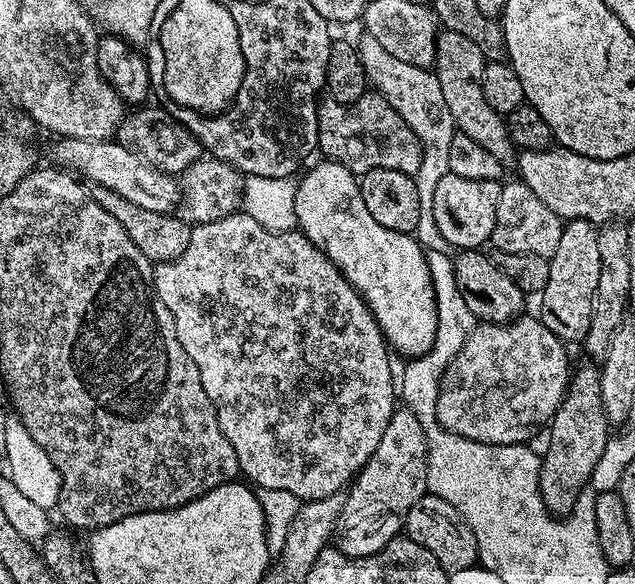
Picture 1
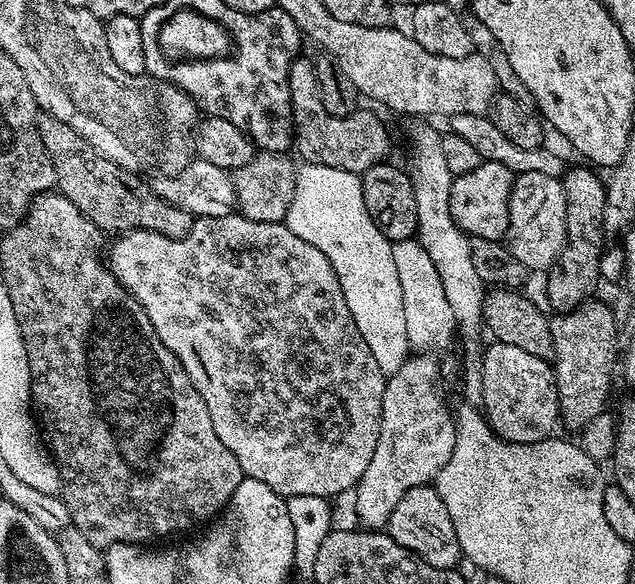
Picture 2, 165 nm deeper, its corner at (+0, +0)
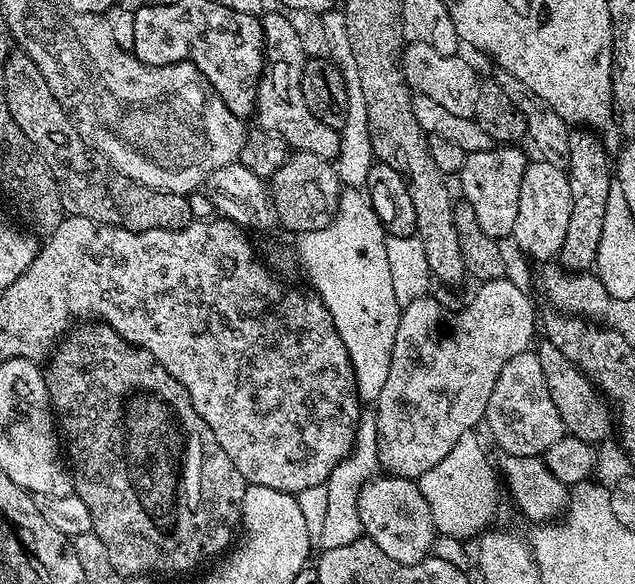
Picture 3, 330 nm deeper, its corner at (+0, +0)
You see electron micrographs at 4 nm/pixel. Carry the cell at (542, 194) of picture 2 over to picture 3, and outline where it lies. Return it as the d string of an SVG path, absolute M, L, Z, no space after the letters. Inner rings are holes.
M536 158L522 174L522 191L518 194L518 218L514 221L511 239L528 256L539 262L552 262L559 257L566 230L570 227L570 182L567 171Z

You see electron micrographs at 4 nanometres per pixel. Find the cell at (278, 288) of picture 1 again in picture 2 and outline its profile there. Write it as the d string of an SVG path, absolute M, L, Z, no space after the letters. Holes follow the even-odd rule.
M239 214L218 218L201 216L193 219L190 234L186 234L186 238L181 240L171 240L162 234L146 230L125 232L113 240L116 241L113 242L108 256L106 252L108 267L129 296L133 296L142 306L142 310L150 318L150 326L154 326L154 334L162 338L162 346L166 346L170 354L180 359L180 365L186 370L194 390L202 394L202 402L206 402L206 410L210 410L210 422L214 422L214 430L218 438L222 438L222 446L226 446L226 450L230 450L230 454L238 458L238 466L242 466L245 477L266 482L270 490L285 498L294 495L333 498L343 491L355 489L362 474L366 474L366 466L370 466L370 458L374 458L374 446L378 446L382 394L386 377L382 370L378 370L378 362L374 362L370 346L362 342L362 334L358 334L358 326L354 326L354 318L350 318L342 286L326 254L322 254L318 246L302 242L302 238L298 238L298 234L291 232L288 225L283 222L278 224L254 222Z

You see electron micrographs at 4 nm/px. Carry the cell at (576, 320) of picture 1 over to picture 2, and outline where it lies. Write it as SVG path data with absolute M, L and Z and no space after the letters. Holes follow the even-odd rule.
M588 166L583 167L569 167L562 177L566 190L566 242L560 256L546 272L549 304L547 307L552 307L553 313L568 312L571 308L577 308L582 301L595 293L592 291L595 290L596 284L601 283L600 256L606 247L603 228L605 181L599 171Z

